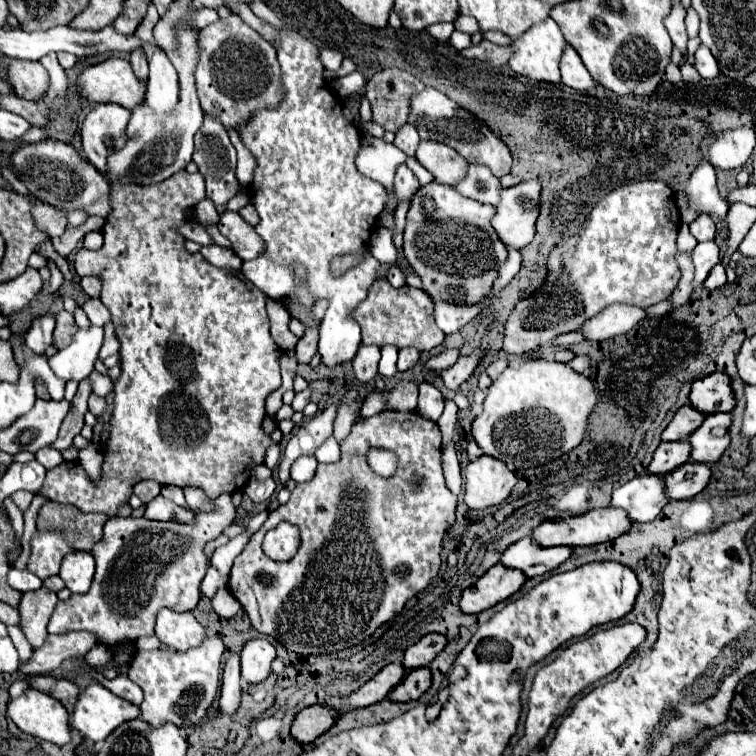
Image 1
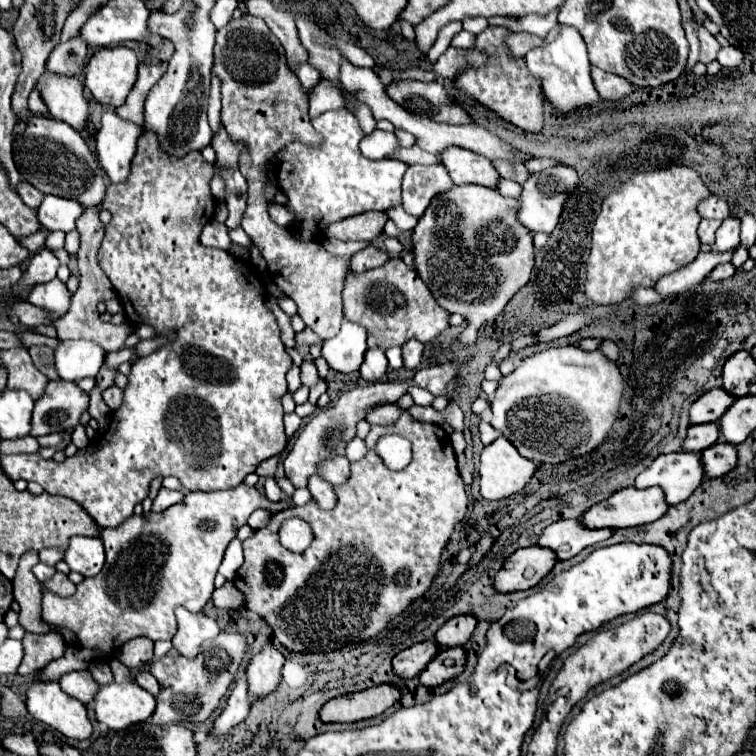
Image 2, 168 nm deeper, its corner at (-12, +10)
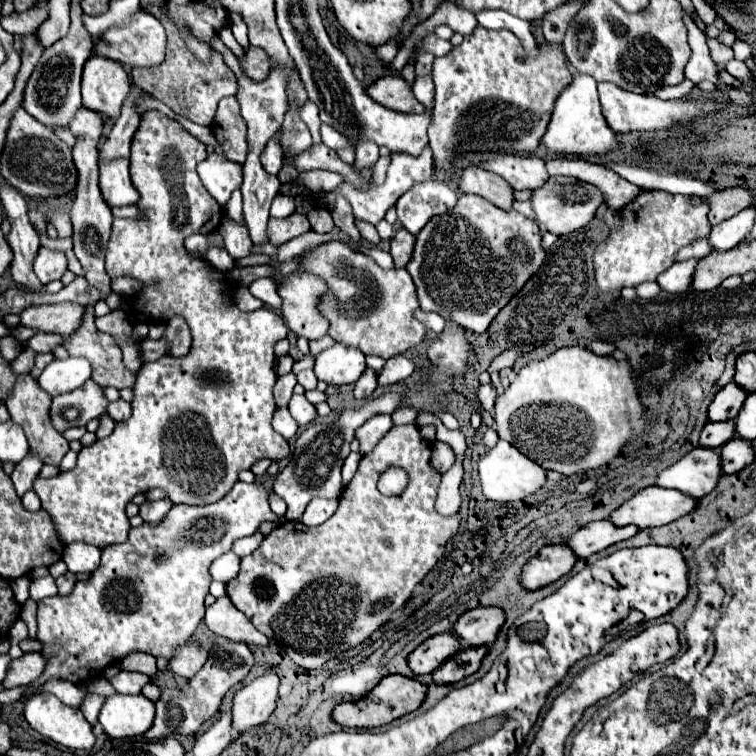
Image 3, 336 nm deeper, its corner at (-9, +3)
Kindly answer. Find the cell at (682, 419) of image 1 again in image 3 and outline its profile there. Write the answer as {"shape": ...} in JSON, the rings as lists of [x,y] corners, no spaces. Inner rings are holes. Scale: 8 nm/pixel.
{"shape":[[[727,383],[713,399],[707,411],[709,421],[729,421],[737,417],[737,411],[741,409],[747,393],[741,387],[735,387],[735,383]]]}

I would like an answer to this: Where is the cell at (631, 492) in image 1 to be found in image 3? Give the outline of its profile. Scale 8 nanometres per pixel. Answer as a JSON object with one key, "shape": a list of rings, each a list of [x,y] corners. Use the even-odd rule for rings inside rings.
{"shape":[[[697,447],[671,467],[663,469],[657,475],[655,485],[677,489],[691,499],[701,499],[717,485],[717,479],[721,477],[719,463],[719,449]]]}

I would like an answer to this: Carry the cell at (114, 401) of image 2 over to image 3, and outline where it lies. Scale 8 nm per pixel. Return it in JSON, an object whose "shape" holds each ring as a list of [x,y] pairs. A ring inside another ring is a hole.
{"shape":[[[117,399],[117,401],[113,401],[113,403],[107,405],[107,415],[109,415],[111,419],[115,419],[115,421],[129,419],[129,415],[131,415],[131,405],[129,405],[127,401],[123,401],[123,399]]]}

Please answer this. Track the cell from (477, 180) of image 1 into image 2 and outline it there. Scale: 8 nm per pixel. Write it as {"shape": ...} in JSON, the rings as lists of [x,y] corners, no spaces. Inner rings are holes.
{"shape":[[[500,180],[500,186],[498,186],[498,192],[502,196],[508,196],[508,198],[520,198],[520,192],[522,192],[522,186],[512,182],[512,180]]]}

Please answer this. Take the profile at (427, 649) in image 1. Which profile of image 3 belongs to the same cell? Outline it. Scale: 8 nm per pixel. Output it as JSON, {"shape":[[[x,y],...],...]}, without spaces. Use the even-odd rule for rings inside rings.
{"shape":[[[479,607],[463,613],[453,625],[451,633],[459,639],[461,649],[481,647],[493,643],[499,627],[505,623],[505,615],[497,607]]]}

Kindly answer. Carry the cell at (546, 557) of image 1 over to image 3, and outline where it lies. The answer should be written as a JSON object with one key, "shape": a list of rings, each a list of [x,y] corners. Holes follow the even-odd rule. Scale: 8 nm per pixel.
{"shape":[[[593,521],[575,531],[567,541],[563,541],[563,545],[569,547],[577,557],[589,557],[613,543],[633,537],[637,531],[637,527],[613,527],[609,521]]]}

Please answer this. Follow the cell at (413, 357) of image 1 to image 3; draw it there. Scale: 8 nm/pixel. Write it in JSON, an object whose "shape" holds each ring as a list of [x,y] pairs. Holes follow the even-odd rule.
{"shape":[[[395,355],[387,361],[387,365],[383,367],[383,371],[379,373],[379,385],[391,385],[397,383],[405,377],[409,377],[413,373],[413,363],[411,359],[407,359],[405,355]]]}

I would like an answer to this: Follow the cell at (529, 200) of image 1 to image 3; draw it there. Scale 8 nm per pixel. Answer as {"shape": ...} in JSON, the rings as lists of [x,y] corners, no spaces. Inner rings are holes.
{"shape":[[[549,177],[543,187],[535,189],[531,195],[531,207],[535,211],[535,221],[541,225],[543,231],[555,233],[555,235],[567,235],[579,227],[585,227],[597,207],[603,203],[603,195],[589,183],[583,183],[575,177]]]}

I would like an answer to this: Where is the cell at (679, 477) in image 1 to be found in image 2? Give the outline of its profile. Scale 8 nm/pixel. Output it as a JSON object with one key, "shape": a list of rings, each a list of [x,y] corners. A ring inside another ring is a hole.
{"shape":[[[714,444],[708,450],[702,452],[702,462],[706,470],[706,478],[718,478],[728,474],[730,470],[736,468],[738,462],[738,452],[736,444]]]}

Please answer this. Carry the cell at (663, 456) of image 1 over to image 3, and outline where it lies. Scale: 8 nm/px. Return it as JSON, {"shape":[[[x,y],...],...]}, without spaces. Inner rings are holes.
{"shape":[[[721,421],[721,423],[707,423],[699,437],[699,447],[721,447],[733,437],[733,421]]]}

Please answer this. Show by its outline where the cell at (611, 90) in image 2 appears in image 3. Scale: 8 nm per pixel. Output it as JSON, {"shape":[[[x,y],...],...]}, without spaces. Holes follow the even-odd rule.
{"shape":[[[599,83],[599,99],[601,99],[601,111],[609,123],[609,127],[615,133],[627,133],[627,131],[653,131],[653,129],[667,129],[673,125],[683,125],[689,123],[691,119],[699,115],[713,113],[721,109],[717,101],[709,99],[673,99],[673,101],[663,101],[659,97],[651,95],[637,95],[631,91],[625,91],[617,87],[615,83]]]}

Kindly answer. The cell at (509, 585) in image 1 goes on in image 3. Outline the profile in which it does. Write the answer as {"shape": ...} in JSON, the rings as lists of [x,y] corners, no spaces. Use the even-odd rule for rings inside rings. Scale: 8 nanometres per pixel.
{"shape":[[[561,545],[543,547],[537,557],[531,557],[523,565],[523,569],[519,573],[519,585],[527,591],[541,589],[541,587],[557,581],[565,573],[569,573],[571,567],[575,565],[575,561],[577,561],[577,557],[569,549],[563,549]]]}

